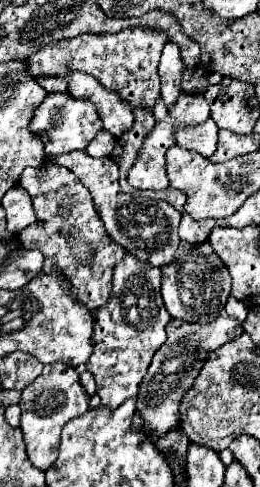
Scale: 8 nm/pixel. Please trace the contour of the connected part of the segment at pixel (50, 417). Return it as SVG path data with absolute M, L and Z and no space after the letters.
M61 363L45 365L43 373L23 389L19 405L21 405L21 431L27 445L27 455L37 469L47 471L57 459L61 429L65 427L67 421L83 415L89 407L89 397L85 397L85 391L81 389L79 373L73 367Z

